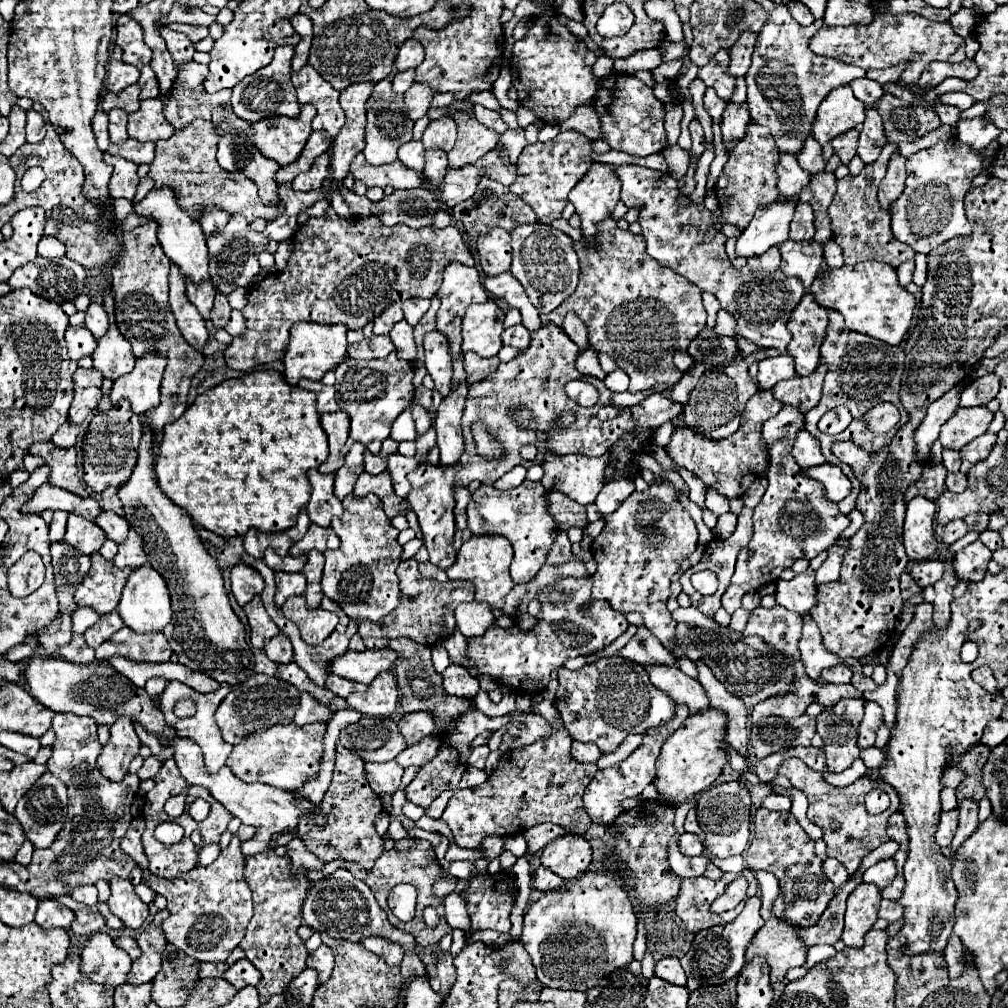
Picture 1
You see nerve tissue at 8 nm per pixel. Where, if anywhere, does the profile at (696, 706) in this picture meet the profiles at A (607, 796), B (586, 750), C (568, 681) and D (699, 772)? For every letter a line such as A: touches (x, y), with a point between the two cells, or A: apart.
A: touches (686, 705)
B: apart
C: touches (657, 687)
D: touches (701, 711)

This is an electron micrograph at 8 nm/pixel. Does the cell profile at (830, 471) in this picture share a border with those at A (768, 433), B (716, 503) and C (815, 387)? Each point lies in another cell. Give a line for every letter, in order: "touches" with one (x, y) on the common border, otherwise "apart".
A: touches (822, 487)
B: apart
C: apart

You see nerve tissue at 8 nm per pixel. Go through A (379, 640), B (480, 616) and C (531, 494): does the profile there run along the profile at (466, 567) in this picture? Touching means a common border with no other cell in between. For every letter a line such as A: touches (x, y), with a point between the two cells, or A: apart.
A: touches (466, 580)
B: touches (485, 602)
C: touches (511, 546)

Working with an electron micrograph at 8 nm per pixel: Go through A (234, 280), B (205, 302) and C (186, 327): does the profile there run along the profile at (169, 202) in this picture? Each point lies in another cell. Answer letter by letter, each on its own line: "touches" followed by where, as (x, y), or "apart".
A: touches (209, 258)
B: touches (195, 283)
C: touches (179, 270)

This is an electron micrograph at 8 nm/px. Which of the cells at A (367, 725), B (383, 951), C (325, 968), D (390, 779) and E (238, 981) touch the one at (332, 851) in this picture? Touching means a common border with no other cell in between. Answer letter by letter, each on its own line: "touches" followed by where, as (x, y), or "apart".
A: touches (352, 752)
B: apart
C: apart
D: touches (369, 783)
E: apart

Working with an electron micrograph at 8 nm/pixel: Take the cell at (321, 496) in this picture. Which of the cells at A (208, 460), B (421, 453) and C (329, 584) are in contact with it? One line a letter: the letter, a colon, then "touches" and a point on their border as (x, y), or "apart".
A: touches (309, 484)
B: apart
C: touches (340, 516)

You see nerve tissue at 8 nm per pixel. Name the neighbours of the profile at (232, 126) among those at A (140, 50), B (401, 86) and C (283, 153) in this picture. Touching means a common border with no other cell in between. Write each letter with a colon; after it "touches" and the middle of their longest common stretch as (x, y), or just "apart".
A: apart
B: apart
C: touches (259, 150)

